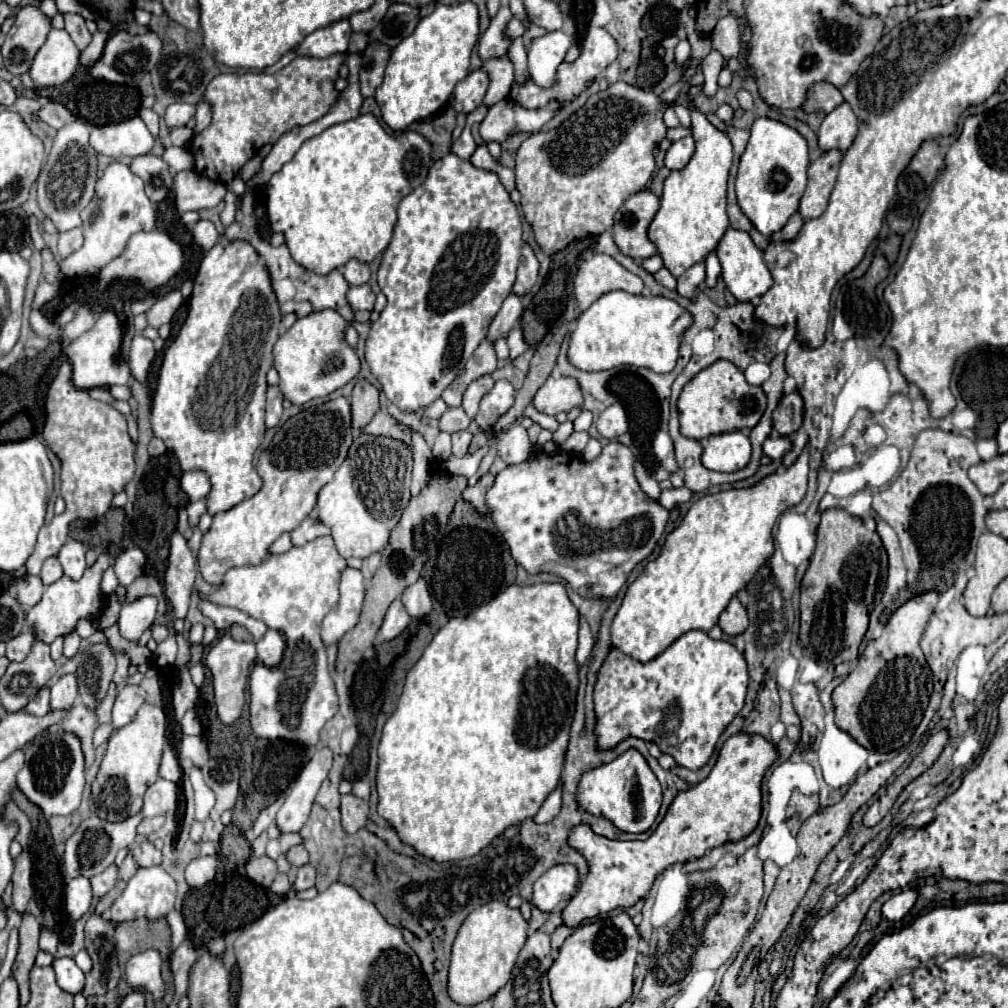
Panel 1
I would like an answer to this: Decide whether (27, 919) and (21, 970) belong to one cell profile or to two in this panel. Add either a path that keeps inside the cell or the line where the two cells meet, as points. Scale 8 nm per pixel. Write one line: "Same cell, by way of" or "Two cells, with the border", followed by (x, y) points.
Same cell, by way of (28, 945)

